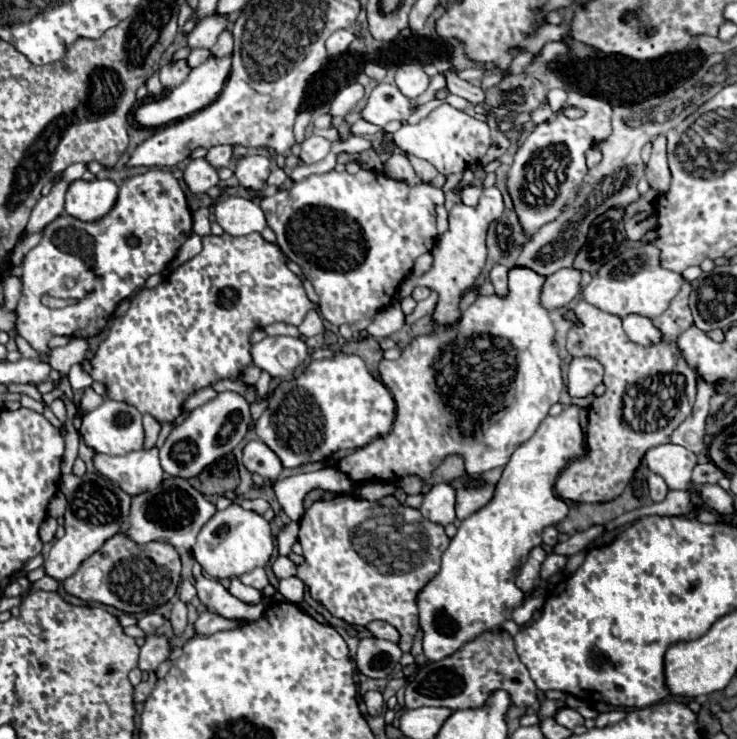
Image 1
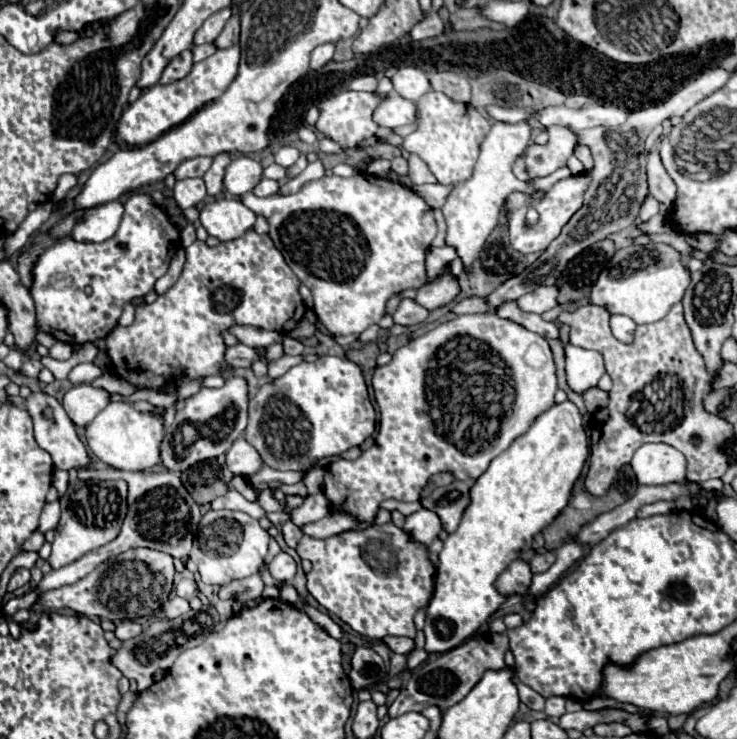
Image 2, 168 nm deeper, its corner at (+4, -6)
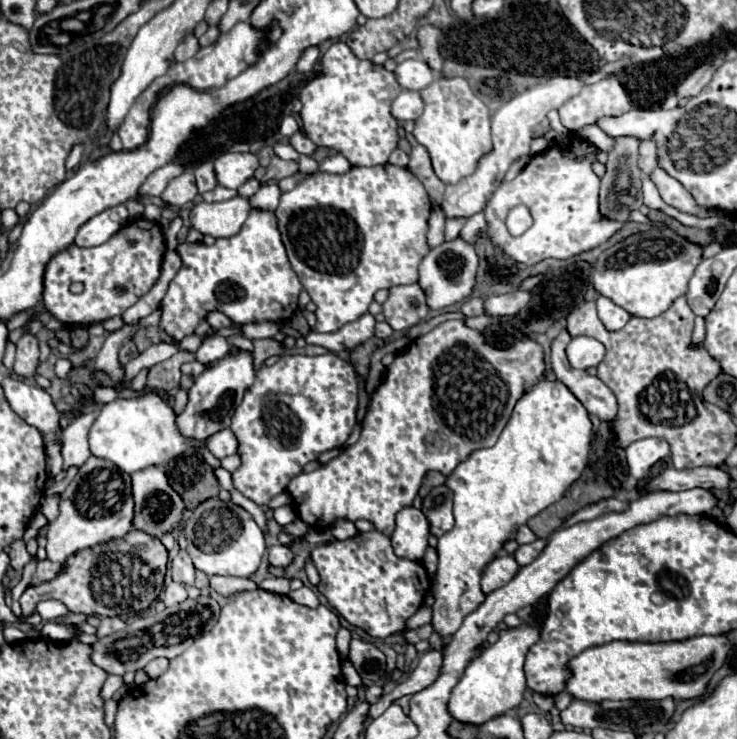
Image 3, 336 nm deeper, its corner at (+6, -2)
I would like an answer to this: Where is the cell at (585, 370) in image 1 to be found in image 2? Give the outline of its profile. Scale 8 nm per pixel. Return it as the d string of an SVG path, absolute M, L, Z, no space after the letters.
M573 344L565 346L565 372L569 386L581 394L591 386L597 386L599 378L605 374L603 358L595 350L585 350Z

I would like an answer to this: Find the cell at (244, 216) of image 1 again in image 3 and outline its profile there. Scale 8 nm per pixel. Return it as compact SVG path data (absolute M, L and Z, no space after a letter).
M243 196L225 202L199 202L191 208L191 226L201 234L215 238L235 236L251 212L249 200Z

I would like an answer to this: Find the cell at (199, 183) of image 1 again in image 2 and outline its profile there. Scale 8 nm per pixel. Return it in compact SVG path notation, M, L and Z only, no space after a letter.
M187 178L187 180L179 180L173 188L173 198L177 202L177 206L181 210L191 208L195 204L199 204L203 198L207 196L205 192L205 182L201 178Z

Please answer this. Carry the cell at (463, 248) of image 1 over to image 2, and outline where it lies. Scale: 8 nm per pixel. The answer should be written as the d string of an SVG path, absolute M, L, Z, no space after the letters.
M521 120L517 124L495 122L481 144L481 156L475 164L473 176L453 186L453 190L449 192L447 202L443 206L443 216L447 222L447 244L457 250L465 268L469 268L469 264L477 258L487 236L497 226L503 200L513 190L527 190L527 192L535 190L535 186L529 186L527 182L521 182L513 176L513 164L527 150L529 140L531 140L531 126L527 120Z

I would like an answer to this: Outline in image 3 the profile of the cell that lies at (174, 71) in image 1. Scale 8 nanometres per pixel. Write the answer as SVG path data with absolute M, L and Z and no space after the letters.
M189 34L175 50L175 62L185 62L189 58L193 58L199 50L199 44L197 44L197 38L193 34Z

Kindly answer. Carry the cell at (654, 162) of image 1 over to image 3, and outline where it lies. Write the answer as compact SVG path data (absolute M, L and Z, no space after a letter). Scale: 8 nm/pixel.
M655 168L649 178L655 182L661 198L663 198L667 204L671 204L671 206L675 206L675 208L679 208L679 210L683 210L683 212L689 212L689 214L699 214L699 216L717 214L717 212L705 210L705 208L699 208L699 206L695 204L695 200L691 198L691 194L689 194L673 176L669 176L663 168Z

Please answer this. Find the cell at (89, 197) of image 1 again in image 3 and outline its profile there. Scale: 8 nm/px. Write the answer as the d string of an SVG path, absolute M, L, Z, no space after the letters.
M123 204L113 206L97 216L93 216L91 220L87 220L77 236L75 236L75 244L77 246L99 246L103 242L107 242L123 224L127 224L129 220L129 212Z

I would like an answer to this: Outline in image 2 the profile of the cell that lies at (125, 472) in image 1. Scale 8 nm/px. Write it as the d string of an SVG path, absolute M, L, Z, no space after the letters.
M31 392L29 398L25 398L25 410L29 412L33 426L35 426L35 440L37 444L51 454L53 466L57 470L71 470L71 468L85 468L89 458L83 442L75 434L75 424L65 414L63 406L57 402L57 398L45 394L45 392Z

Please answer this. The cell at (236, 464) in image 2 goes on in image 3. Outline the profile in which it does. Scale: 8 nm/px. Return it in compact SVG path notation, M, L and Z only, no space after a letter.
M221 430L219 434L213 434L211 438L207 438L205 444L207 444L209 452L219 460L237 454L237 448L239 448L239 442L231 430Z

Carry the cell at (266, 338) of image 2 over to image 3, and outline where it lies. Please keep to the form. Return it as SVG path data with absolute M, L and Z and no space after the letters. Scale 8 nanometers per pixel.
M211 312L211 314L207 314L207 322L211 324L213 330L219 330L219 328L223 328L223 326L233 326L233 322L231 322L225 314L221 314L221 312Z

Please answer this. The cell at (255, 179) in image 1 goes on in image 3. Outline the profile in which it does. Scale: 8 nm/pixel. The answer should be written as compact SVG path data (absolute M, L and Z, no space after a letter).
M221 154L215 160L217 182L225 188L239 188L253 176L257 166L259 160L255 154Z

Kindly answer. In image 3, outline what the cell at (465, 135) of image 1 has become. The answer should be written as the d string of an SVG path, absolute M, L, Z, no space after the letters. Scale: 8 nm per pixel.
M437 78L419 94L425 104L425 112L415 120L413 136L427 148L437 178L445 184L455 184L473 174L477 160L491 150L489 110L473 94L465 78Z

